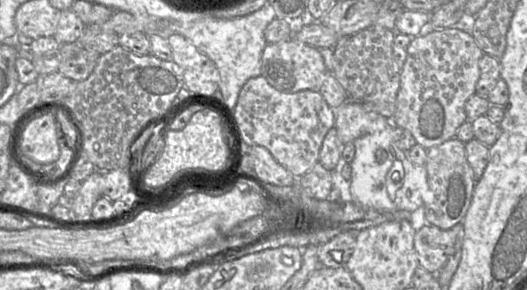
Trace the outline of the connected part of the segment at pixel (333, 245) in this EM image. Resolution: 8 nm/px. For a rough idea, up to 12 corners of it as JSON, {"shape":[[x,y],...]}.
{"shape":[[343,231],[321,245],[320,266],[345,267],[358,232]]}

